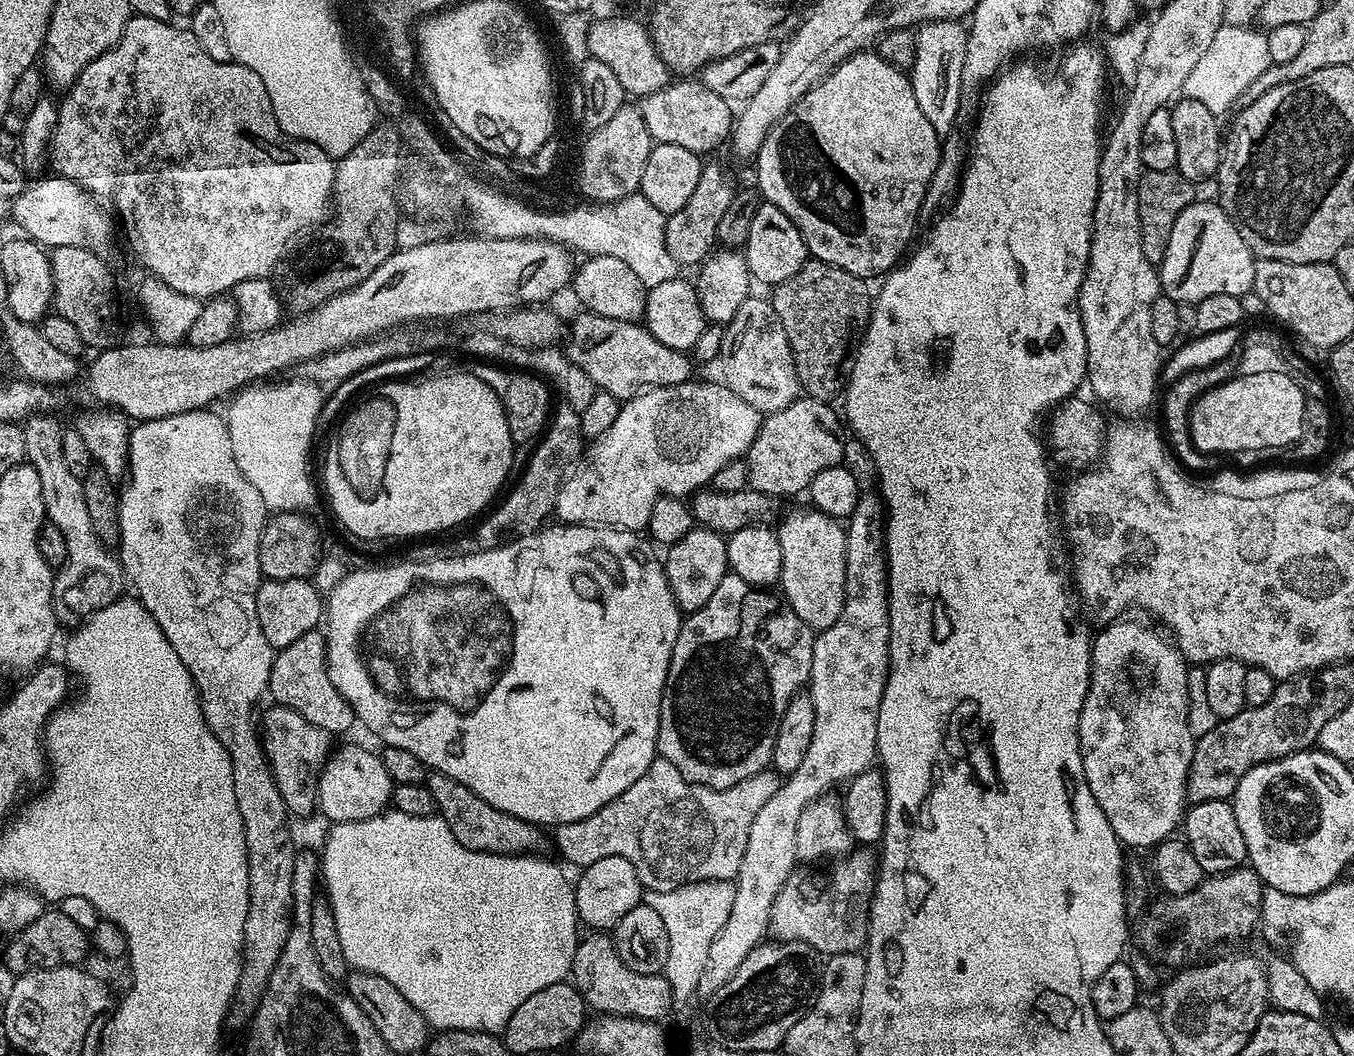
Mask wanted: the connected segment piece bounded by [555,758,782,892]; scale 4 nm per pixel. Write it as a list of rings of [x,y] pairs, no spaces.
[[[657,758],[650,770],[646,770],[630,790],[622,790],[614,802],[606,802],[606,806],[590,814],[590,818],[559,825],[555,829],[556,848],[580,870],[598,862],[598,858],[626,858],[626,862],[634,866],[641,885],[649,892],[669,892],[699,880],[735,881],[742,866],[742,854],[746,854],[750,822],[754,822],[758,810],[762,810],[762,805],[778,791],[781,783],[775,771],[765,770],[729,788],[707,788],[688,781],[674,762]]]

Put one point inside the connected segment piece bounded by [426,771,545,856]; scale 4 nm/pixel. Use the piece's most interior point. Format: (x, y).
(478, 827)

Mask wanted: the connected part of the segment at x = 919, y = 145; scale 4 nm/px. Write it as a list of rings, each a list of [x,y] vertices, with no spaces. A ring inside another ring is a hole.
[[[865,50],[855,52],[850,58],[842,61],[833,72],[828,73],[820,83],[815,84],[797,104],[774,125],[770,134],[762,142],[760,152],[756,155],[756,180],[760,183],[758,192],[767,203],[778,206],[794,226],[802,234],[809,253],[815,259],[826,262],[830,266],[838,266],[855,276],[865,278],[883,277],[900,263],[902,257],[909,251],[913,243],[912,235],[916,232],[916,220],[920,216],[920,207],[926,198],[926,190],[930,186],[930,178],[934,178],[934,170],[940,161],[941,137],[937,136],[934,126],[926,119],[926,114],[918,106],[918,98],[914,98],[912,81],[901,69],[886,62],[875,51]]]

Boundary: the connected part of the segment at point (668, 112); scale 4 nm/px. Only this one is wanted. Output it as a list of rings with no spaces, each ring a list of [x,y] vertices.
[[[680,78],[670,82],[662,90],[654,90],[654,94],[639,97],[638,107],[646,130],[656,144],[682,146],[697,154],[712,152],[720,143],[729,139],[734,125],[734,108],[714,90],[706,90],[706,86],[696,78]]]

